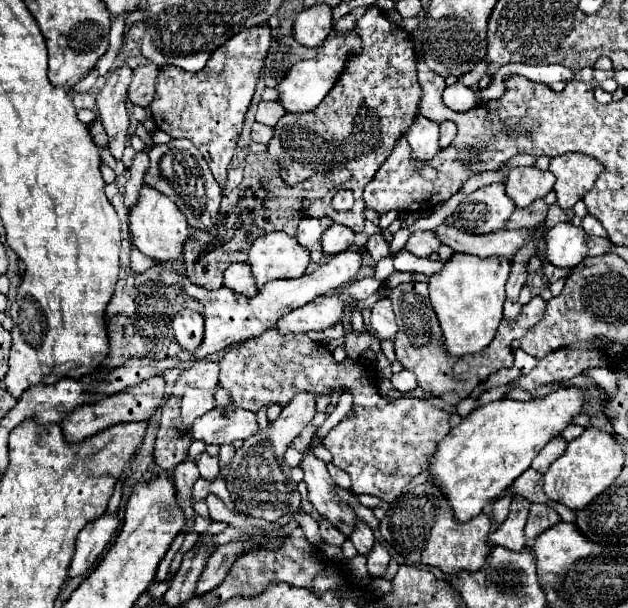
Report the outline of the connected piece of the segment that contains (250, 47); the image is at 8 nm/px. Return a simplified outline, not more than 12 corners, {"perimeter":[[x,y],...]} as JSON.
{"perimeter":[[266,23],[200,73],[164,65],[156,129],[186,137],[224,189],[270,47]]}

